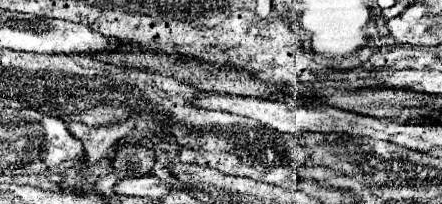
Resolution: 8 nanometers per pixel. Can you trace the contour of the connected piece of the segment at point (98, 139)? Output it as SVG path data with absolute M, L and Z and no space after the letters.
M131 117L99 127L89 127L75 121L67 123L69 131L73 131L73 135L77 135L85 143L85 159L89 159L89 165L97 163L119 139L123 139L133 129L133 125L135 121Z

